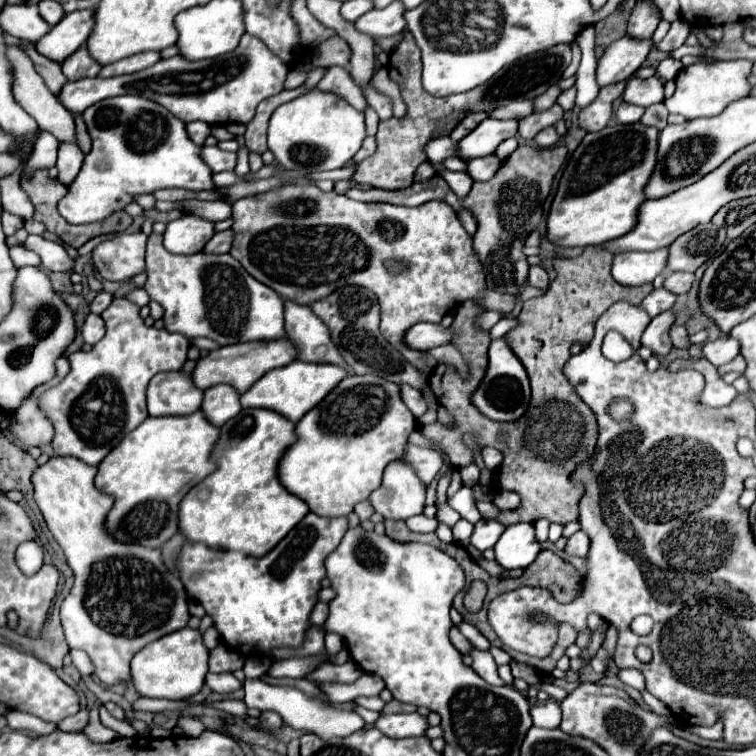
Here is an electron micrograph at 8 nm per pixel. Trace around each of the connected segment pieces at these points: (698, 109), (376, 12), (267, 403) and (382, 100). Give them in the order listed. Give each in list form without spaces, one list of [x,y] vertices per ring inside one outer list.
[[[713,61],[683,67],[675,79],[677,89],[673,97],[665,99],[665,105],[669,113],[679,113],[685,119],[719,115],[729,103],[751,95],[751,83],[749,83],[751,67],[753,67],[751,61]]]
[[[395,1],[387,5],[385,9],[373,9],[365,13],[355,27],[363,33],[369,33],[371,37],[391,37],[401,31],[405,31],[405,7],[401,1]]]
[[[293,361],[285,367],[271,369],[269,373],[265,373],[249,391],[245,391],[241,395],[241,405],[271,409],[297,423],[309,409],[313,409],[317,403],[321,403],[323,397],[327,393],[331,393],[335,389],[335,385],[339,385],[345,377],[347,377],[347,371],[339,365]]]
[[[367,83],[363,89],[365,89],[365,99],[367,99],[367,103],[377,111],[379,119],[381,119],[381,121],[383,121],[383,119],[389,119],[391,113],[393,113],[393,103],[391,103],[391,99],[389,99],[387,95],[375,91],[369,83]]]

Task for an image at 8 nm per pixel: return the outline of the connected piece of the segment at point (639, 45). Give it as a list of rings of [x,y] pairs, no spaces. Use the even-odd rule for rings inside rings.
[[[629,35],[617,39],[605,49],[597,63],[597,83],[603,87],[627,81],[643,65],[651,47],[653,39],[635,39]]]

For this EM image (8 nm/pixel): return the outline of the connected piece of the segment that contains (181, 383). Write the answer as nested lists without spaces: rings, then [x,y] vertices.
[[[167,371],[151,379],[147,387],[147,411],[159,415],[189,415],[203,403],[203,391],[195,387],[191,373]]]

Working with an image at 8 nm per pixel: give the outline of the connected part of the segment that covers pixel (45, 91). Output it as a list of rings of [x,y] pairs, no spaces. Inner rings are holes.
[[[9,47],[7,49],[7,55],[9,55],[9,61],[13,63],[13,71],[15,71],[15,101],[37,121],[39,129],[41,131],[47,131],[51,135],[57,137],[57,141],[61,143],[75,143],[77,137],[75,137],[75,123],[73,123],[73,115],[57,101],[57,97],[49,91],[49,87],[45,85],[43,77],[35,71],[33,67],[33,61],[29,59],[29,55],[17,47]]]

